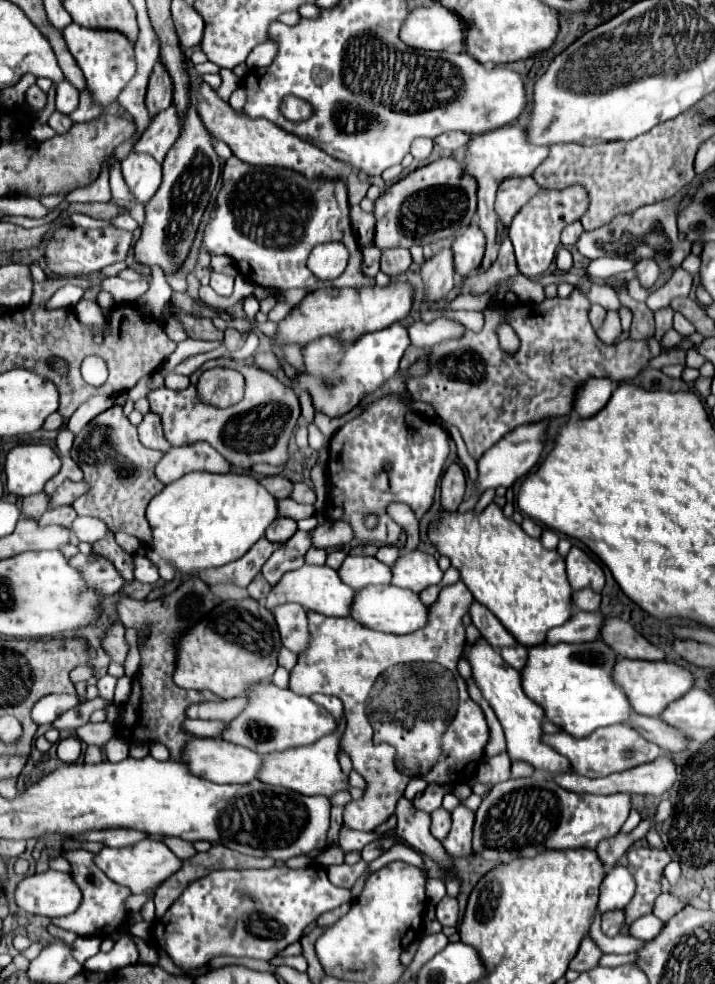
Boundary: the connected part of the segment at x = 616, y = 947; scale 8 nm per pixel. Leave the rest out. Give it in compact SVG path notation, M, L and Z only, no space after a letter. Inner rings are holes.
M597 912L589 936L595 940L595 944L597 944L605 954L607 954L607 952L613 952L613 954L629 954L629 952L635 952L635 950L641 950L641 948L643 948L645 942L639 940L639 938L637 938L637 944L623 944L625 938L607 938L607 936L601 932L599 922L601 922L601 914Z

